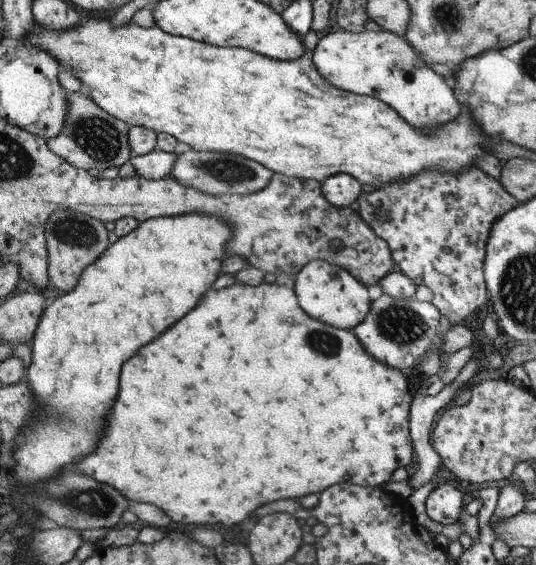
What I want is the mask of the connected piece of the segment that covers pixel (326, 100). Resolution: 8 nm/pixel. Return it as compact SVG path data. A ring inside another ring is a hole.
M96 17L65 30L53 30L34 20L24 43L30 43L56 58L61 73L74 74L82 85L90 89L90 98L105 112L129 126L170 133L198 151L210 149L220 153L224 149L224 153L240 153L246 159L256 159L258 163L264 163L264 167L272 167L272 171L290 177L316 179L322 183L330 175L350 173L362 185L378 188L407 180L424 170L457 174L472 164L476 165L474 159L478 155L488 153L483 148L483 141L488 140L488 136L477 124L474 125L475 121L464 105L454 123L440 127L432 137L424 137L418 131L412 131L404 119L398 119L396 110L390 109L387 103L372 96L330 87L312 63L310 55L274 61L246 48L221 48L173 36L158 26L144 28L130 21L128 25L114 27L108 19Z

